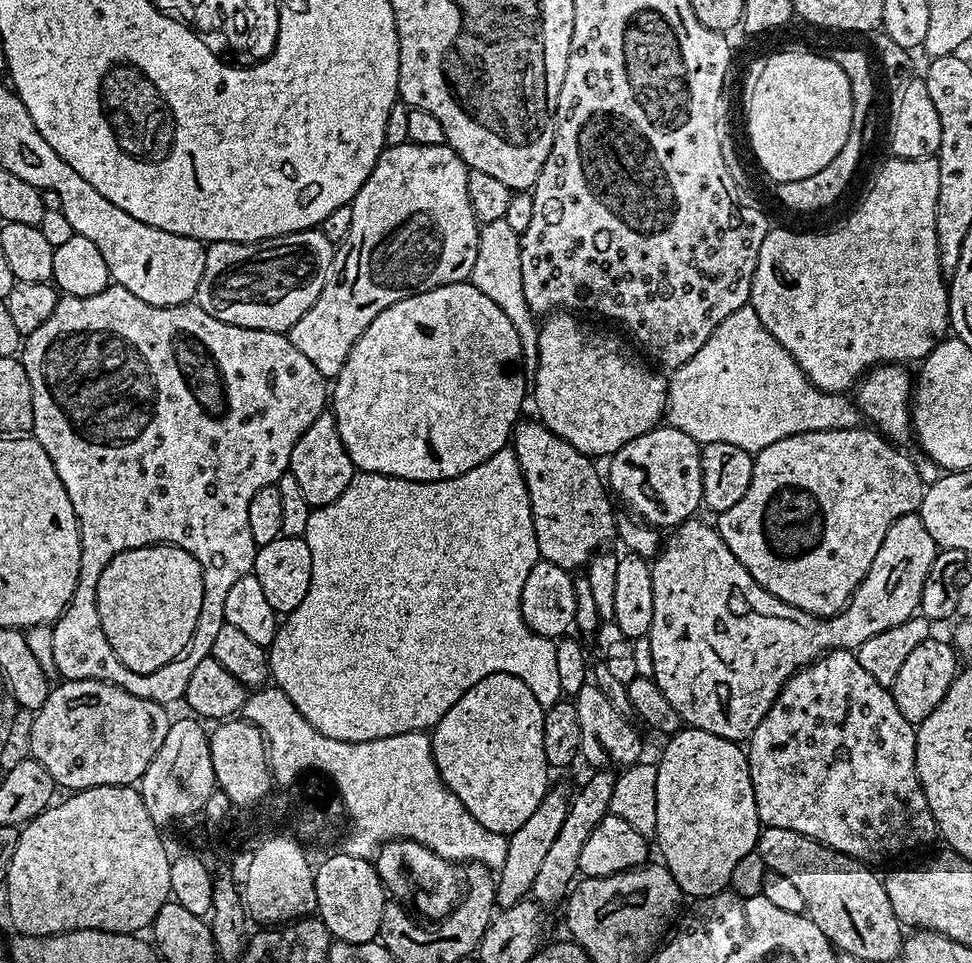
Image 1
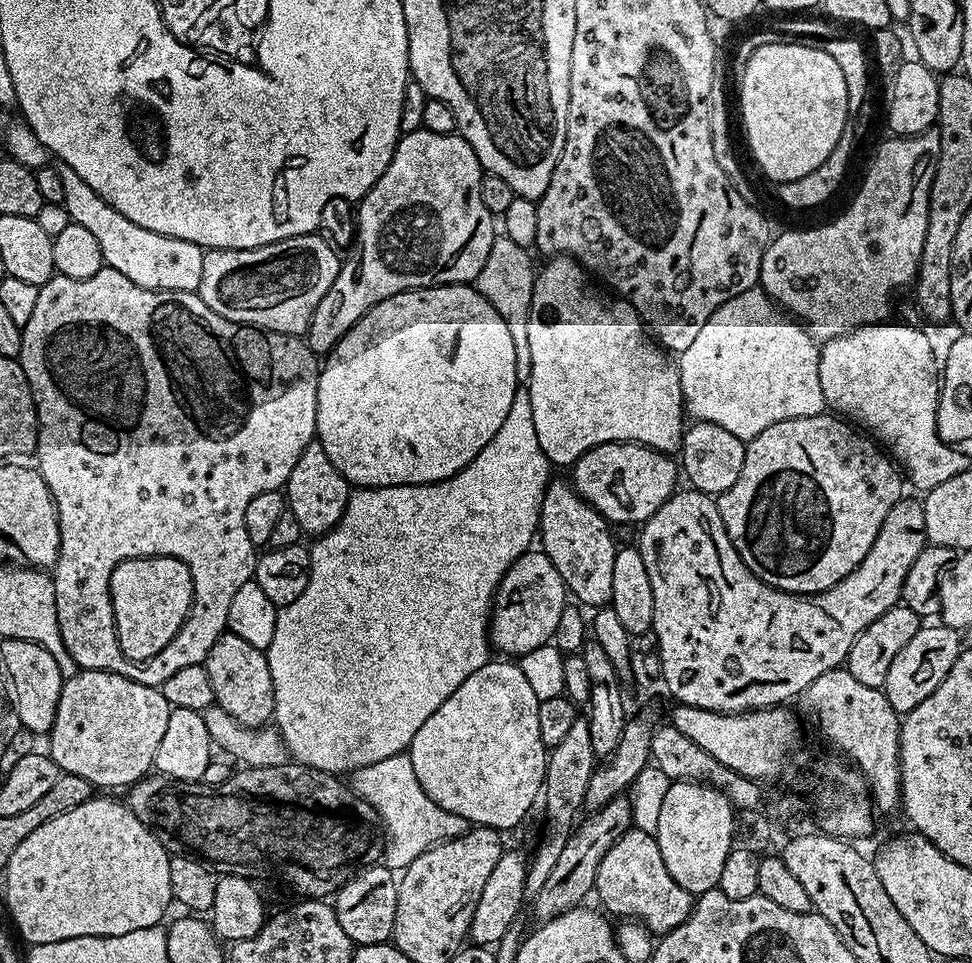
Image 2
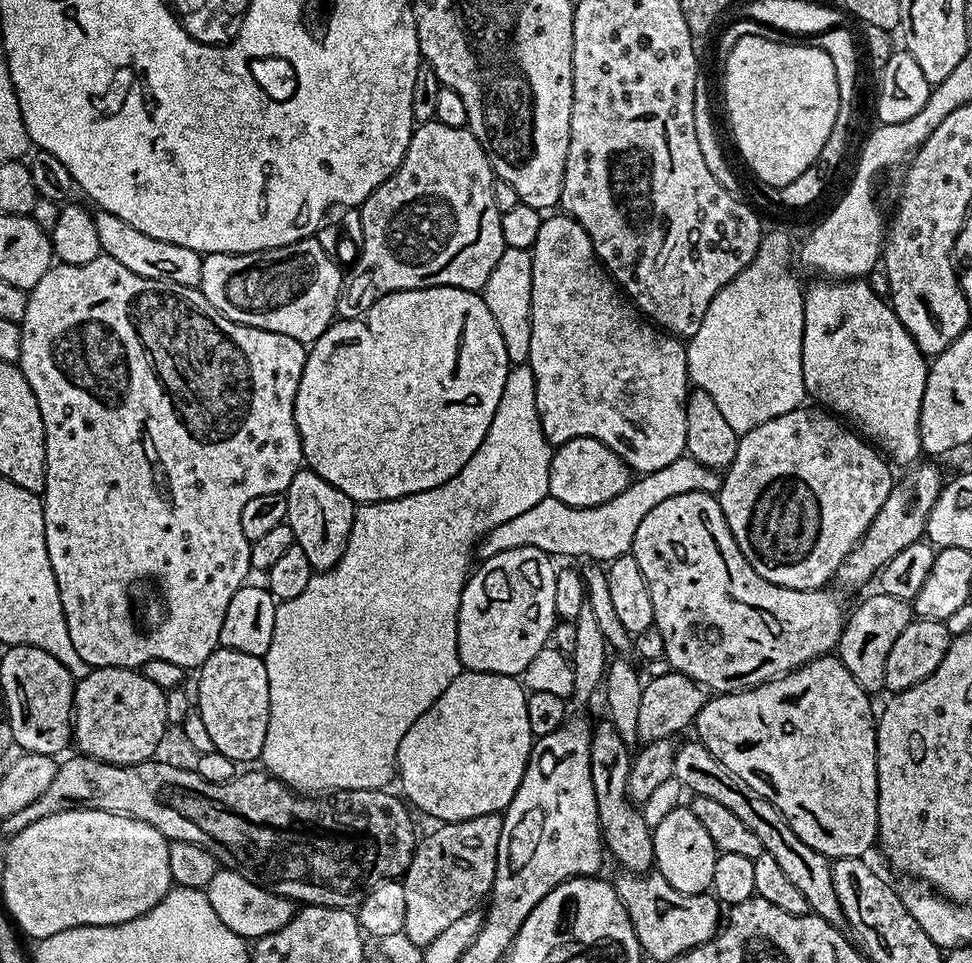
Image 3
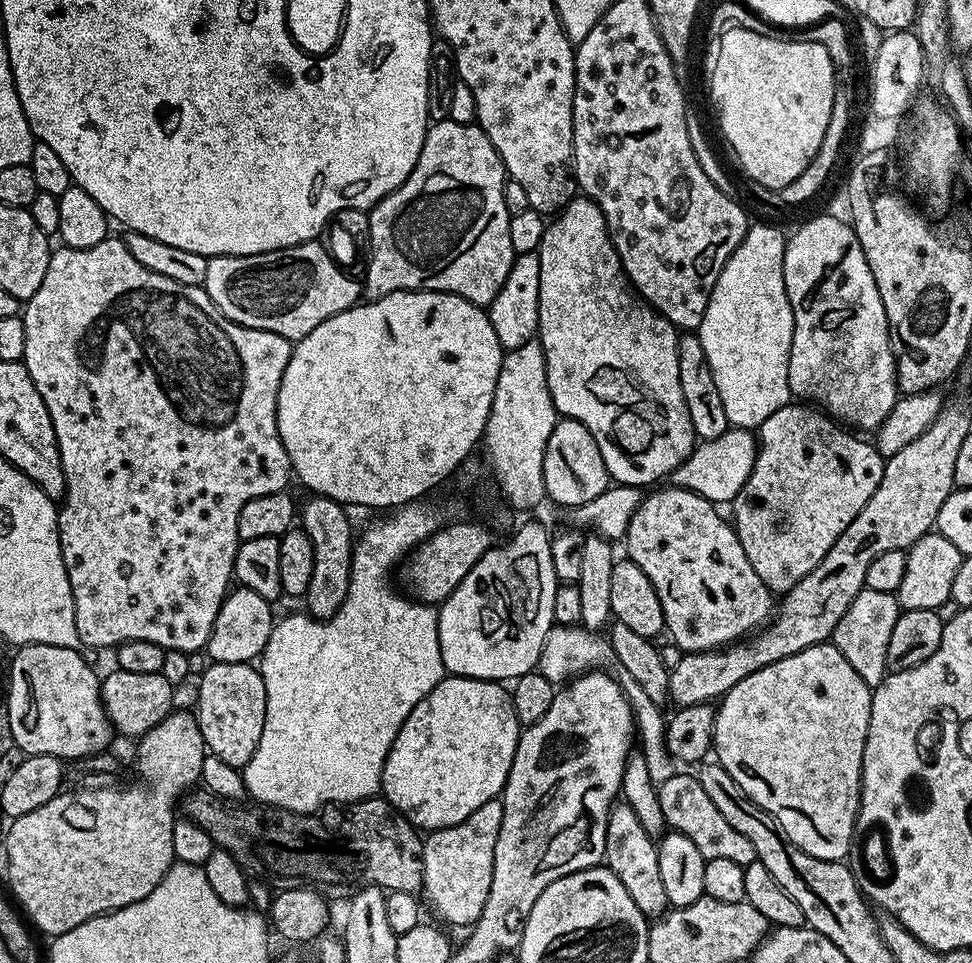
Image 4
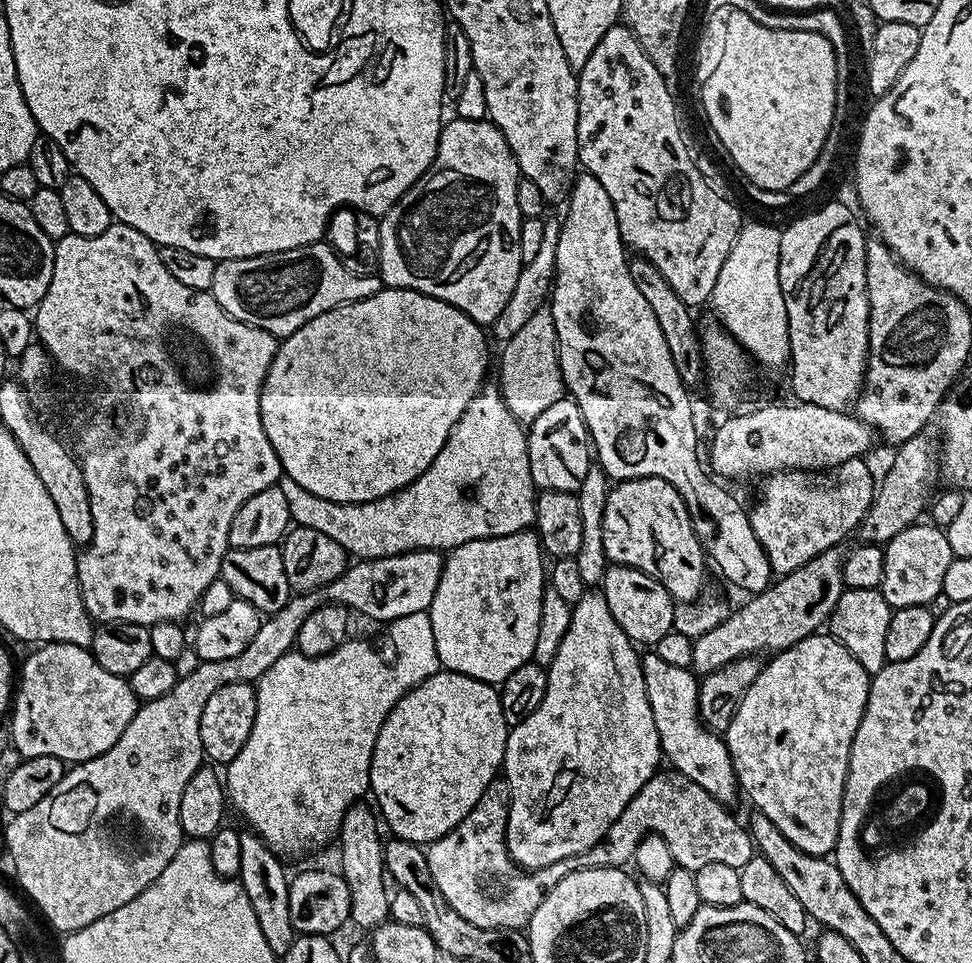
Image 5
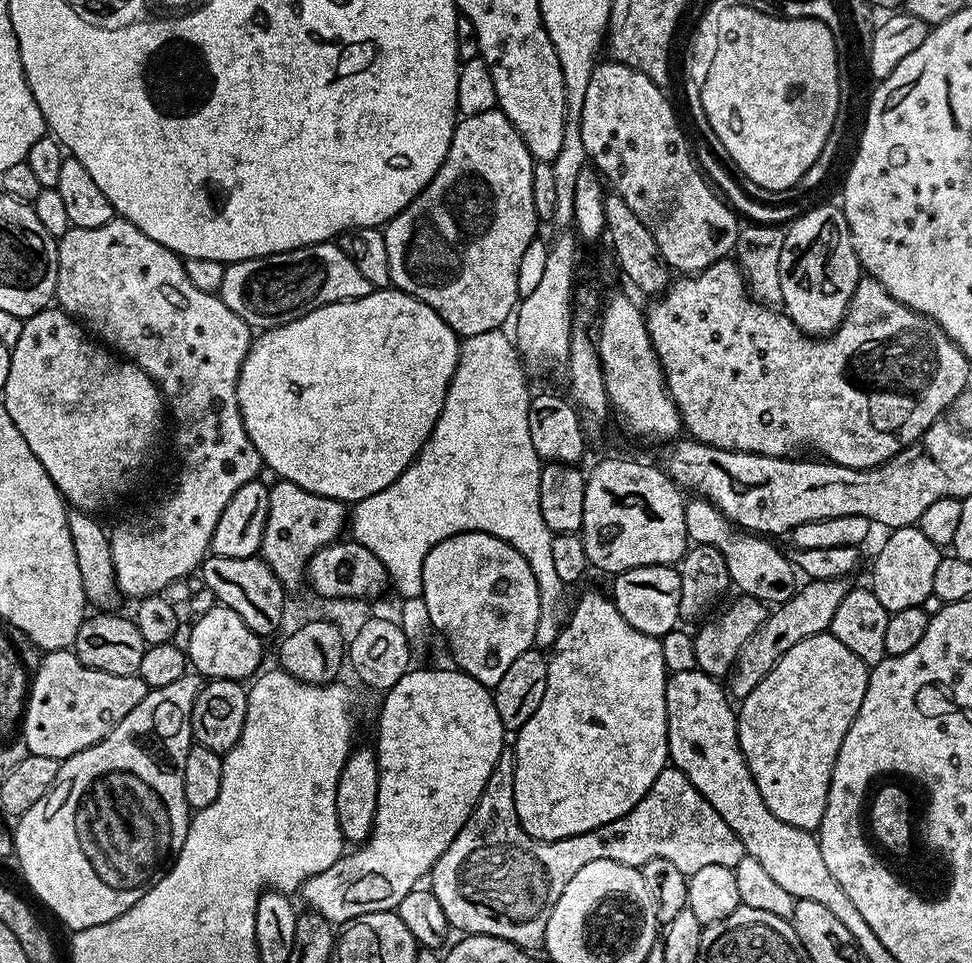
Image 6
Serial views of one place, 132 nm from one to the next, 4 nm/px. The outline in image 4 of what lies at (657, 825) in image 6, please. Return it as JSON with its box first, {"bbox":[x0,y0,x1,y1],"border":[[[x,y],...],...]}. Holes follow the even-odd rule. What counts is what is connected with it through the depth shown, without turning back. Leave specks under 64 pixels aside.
{"bbox":[422,771,757,926],"border":[[[677,771],[672,778],[662,782],[658,787],[658,802],[662,802],[662,814],[665,825],[671,831],[686,834],[694,846],[698,846],[698,854],[702,854],[705,860],[714,858],[727,858],[729,862],[738,862],[745,865],[757,860],[754,846],[743,834],[738,834],[726,817],[710,802],[710,794],[702,790],[699,779],[695,775],[687,776],[687,771]],[[497,798],[478,806],[470,818],[449,828],[438,828],[427,833],[422,854],[422,892],[428,895],[433,910],[445,920],[445,925],[471,926],[482,914],[482,906],[486,906],[486,894],[490,894],[490,878],[494,874],[494,846],[498,842],[498,830],[502,830],[503,817],[504,801]]]}

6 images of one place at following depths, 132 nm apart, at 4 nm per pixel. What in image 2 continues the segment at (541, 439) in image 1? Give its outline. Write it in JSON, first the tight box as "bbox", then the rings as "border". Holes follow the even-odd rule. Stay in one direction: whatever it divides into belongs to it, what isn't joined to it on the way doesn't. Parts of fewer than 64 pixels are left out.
{"bbox":[538,479,618,609],"border":[[[553,479],[548,489],[544,491],[544,500],[540,504],[540,527],[538,529],[539,547],[548,555],[554,570],[562,578],[565,589],[572,592],[581,600],[579,603],[592,604],[593,609],[611,605],[612,591],[614,590],[614,558],[618,541],[612,537],[613,529],[610,527],[604,515],[591,508],[582,497],[576,493],[567,479]]]}

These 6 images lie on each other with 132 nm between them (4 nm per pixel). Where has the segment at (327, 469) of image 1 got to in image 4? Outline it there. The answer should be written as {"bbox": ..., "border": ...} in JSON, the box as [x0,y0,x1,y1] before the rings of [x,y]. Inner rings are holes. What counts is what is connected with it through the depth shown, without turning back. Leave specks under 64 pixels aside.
{"bbox":[298,494,354,620],"border":[[[315,494],[307,497],[309,500],[302,504],[298,512],[298,524],[310,538],[312,546],[312,573],[310,586],[306,593],[308,600],[307,615],[315,616],[318,620],[328,620],[346,602],[350,590],[350,574],[352,573],[352,549],[354,547],[354,532],[348,521],[345,505],[339,504],[325,496]]]}

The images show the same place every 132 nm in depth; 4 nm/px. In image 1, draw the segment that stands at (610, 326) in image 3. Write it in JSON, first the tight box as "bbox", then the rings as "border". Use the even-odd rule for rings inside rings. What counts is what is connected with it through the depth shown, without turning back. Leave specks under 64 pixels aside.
{"bbox":[536,310,668,458],"border":[[[556,310],[543,317],[539,325],[538,374],[536,408],[538,419],[558,438],[570,442],[582,454],[593,458],[611,457],[626,442],[646,434],[665,419],[668,407],[668,380],[655,372],[655,367],[647,368],[622,341],[608,332],[599,332],[580,320],[575,320],[568,310]]]}

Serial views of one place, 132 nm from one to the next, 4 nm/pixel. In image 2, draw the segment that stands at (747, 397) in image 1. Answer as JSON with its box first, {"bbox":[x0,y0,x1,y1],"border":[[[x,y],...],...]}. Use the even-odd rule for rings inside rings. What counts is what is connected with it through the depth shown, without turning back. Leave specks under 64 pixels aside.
{"bbox":[678,288,826,442],"border":[[[763,288],[746,290],[730,298],[730,302],[722,302],[722,306],[706,318],[706,326],[702,326],[694,343],[679,353],[678,367],[687,415],[693,421],[714,422],[714,426],[730,430],[730,434],[745,442],[762,434],[766,426],[774,426],[774,422],[819,416],[826,408],[822,378],[818,378],[820,349],[821,345],[813,340],[808,329],[785,315]]]}

